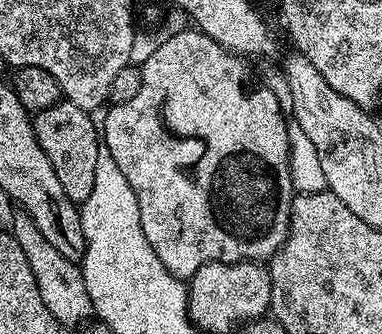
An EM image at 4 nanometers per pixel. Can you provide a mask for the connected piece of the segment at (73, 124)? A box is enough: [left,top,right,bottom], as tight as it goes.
[33,101,100,205]

